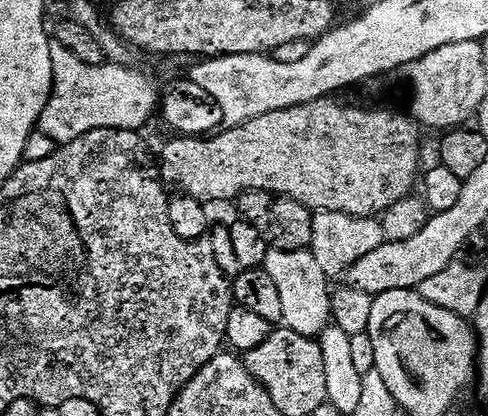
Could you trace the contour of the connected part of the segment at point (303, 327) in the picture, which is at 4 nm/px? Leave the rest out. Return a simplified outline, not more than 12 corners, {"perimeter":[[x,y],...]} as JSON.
{"perimeter":[[269,250],[283,326],[316,339],[333,322],[330,276],[311,250]]}

